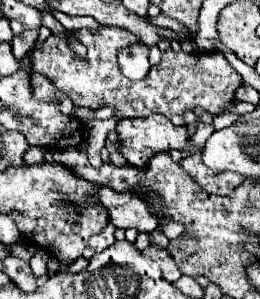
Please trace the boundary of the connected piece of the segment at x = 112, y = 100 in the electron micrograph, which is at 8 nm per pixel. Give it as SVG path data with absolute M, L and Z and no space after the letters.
M100 26L96 30L74 30L74 36L86 46L86 60L78 58L70 50L64 36L54 34L44 40L40 50L34 48L28 60L32 62L34 72L48 76L60 92L72 98L76 106L88 106L94 110L112 106L120 118L146 118L150 114L164 114L180 126L184 124L182 114L188 108L194 110L196 106L202 106L210 114L222 114L224 106L234 100L236 88L242 84L242 76L232 68L220 50L200 54L166 50L162 54L162 62L158 66L152 66L146 78L140 82L130 82L126 76L122 76L116 62L116 48L132 44L136 40L128 30L116 26Z

